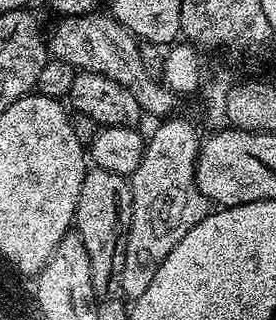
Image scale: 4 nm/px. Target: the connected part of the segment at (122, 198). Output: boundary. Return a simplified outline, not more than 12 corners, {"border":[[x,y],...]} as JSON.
{"border":[[96,166],[79,186],[76,235],[94,293],[108,290],[127,242],[129,180]]}

